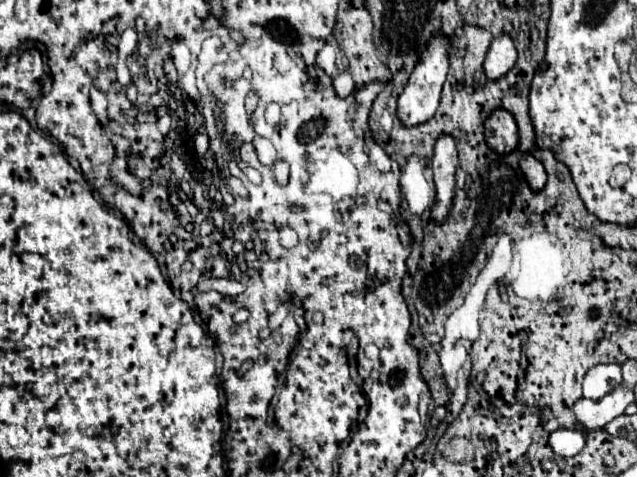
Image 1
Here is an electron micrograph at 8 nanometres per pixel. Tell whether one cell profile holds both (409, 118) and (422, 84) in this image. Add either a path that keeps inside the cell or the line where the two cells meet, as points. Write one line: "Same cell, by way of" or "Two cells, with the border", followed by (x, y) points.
Same cell, by way of (411, 119)

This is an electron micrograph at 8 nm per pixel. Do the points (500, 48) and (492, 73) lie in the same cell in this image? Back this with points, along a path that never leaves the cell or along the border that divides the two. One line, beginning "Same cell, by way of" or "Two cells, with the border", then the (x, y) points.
Same cell, by way of (499, 61)

